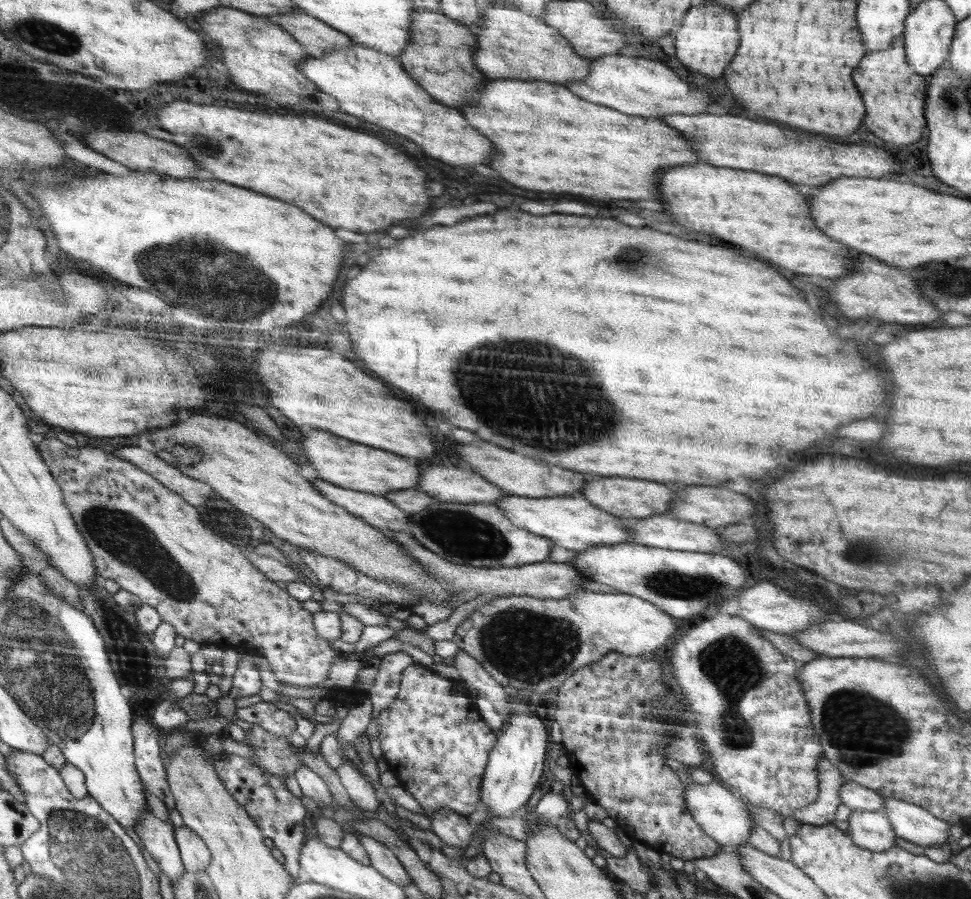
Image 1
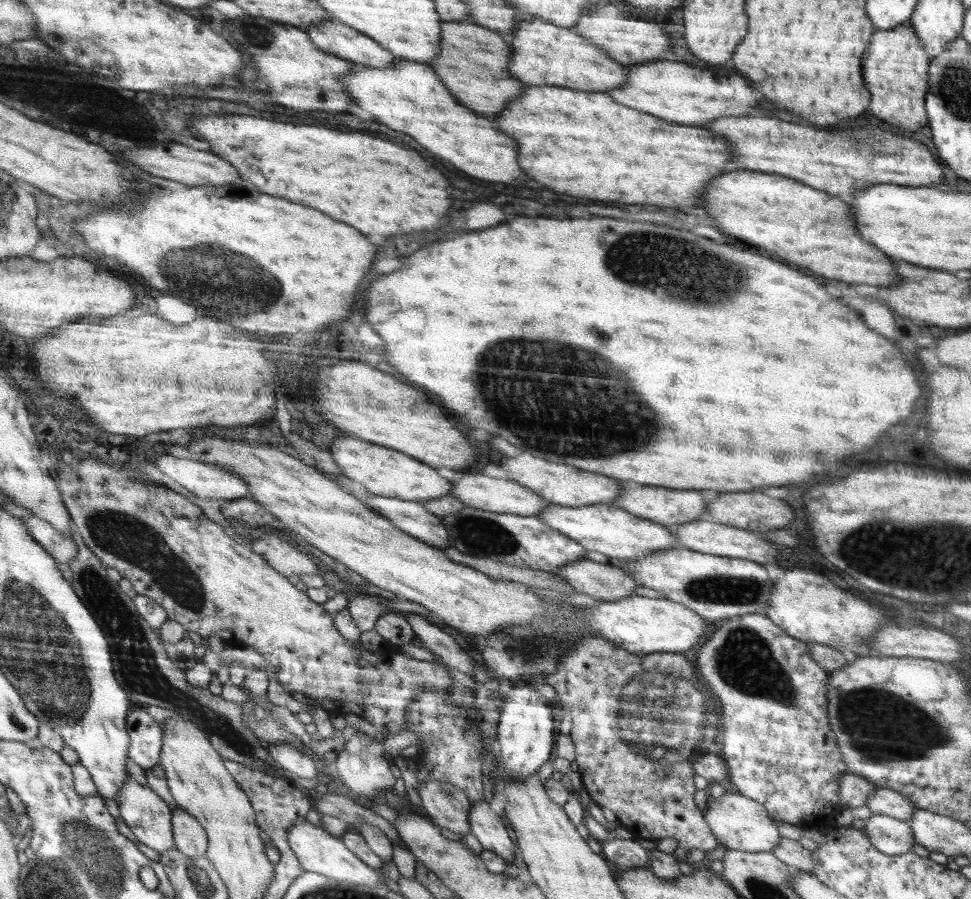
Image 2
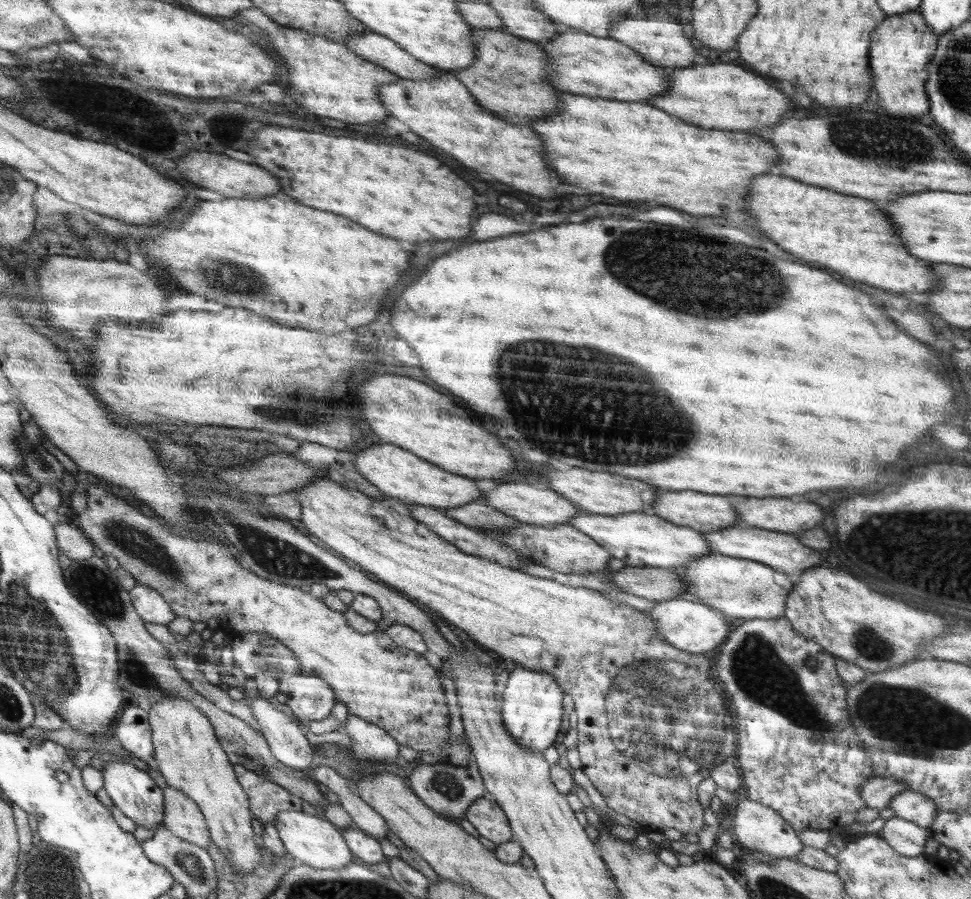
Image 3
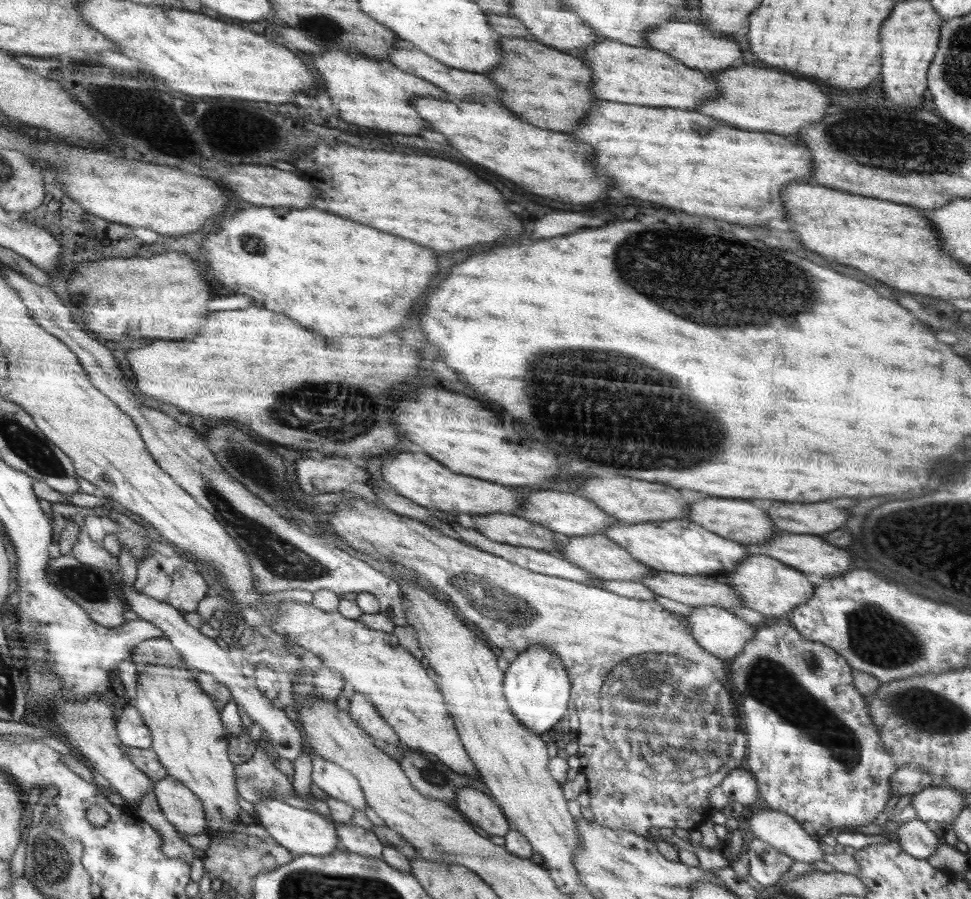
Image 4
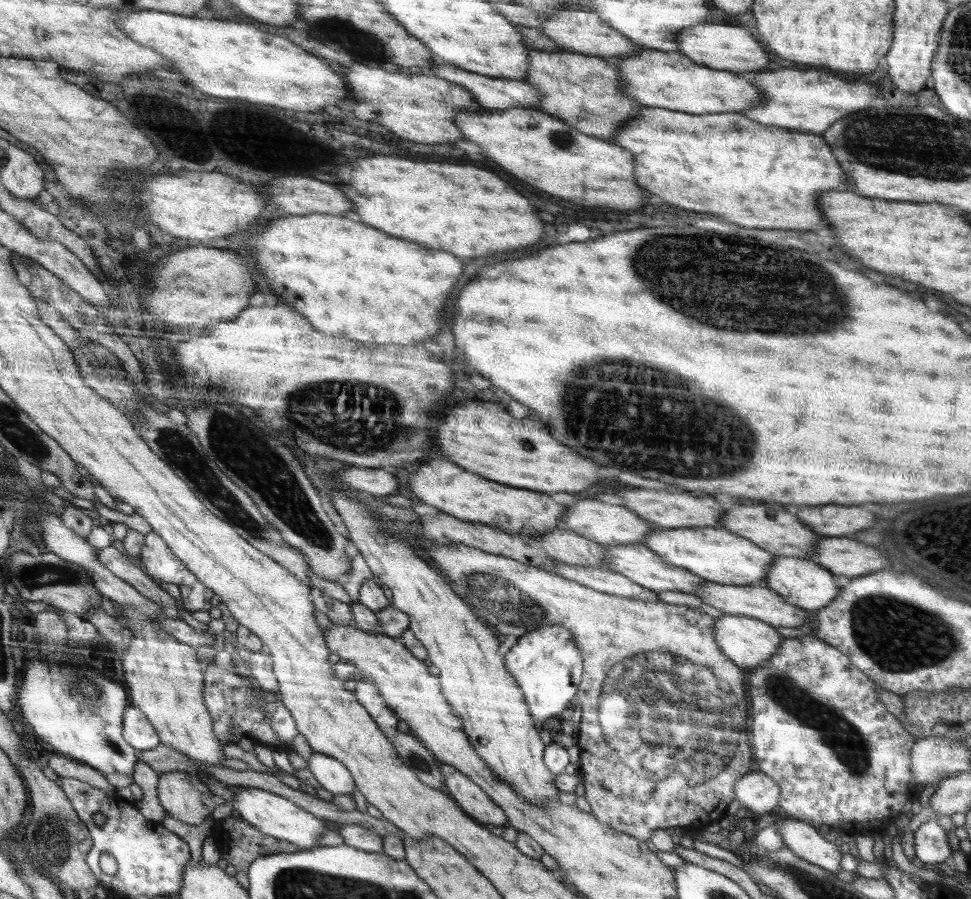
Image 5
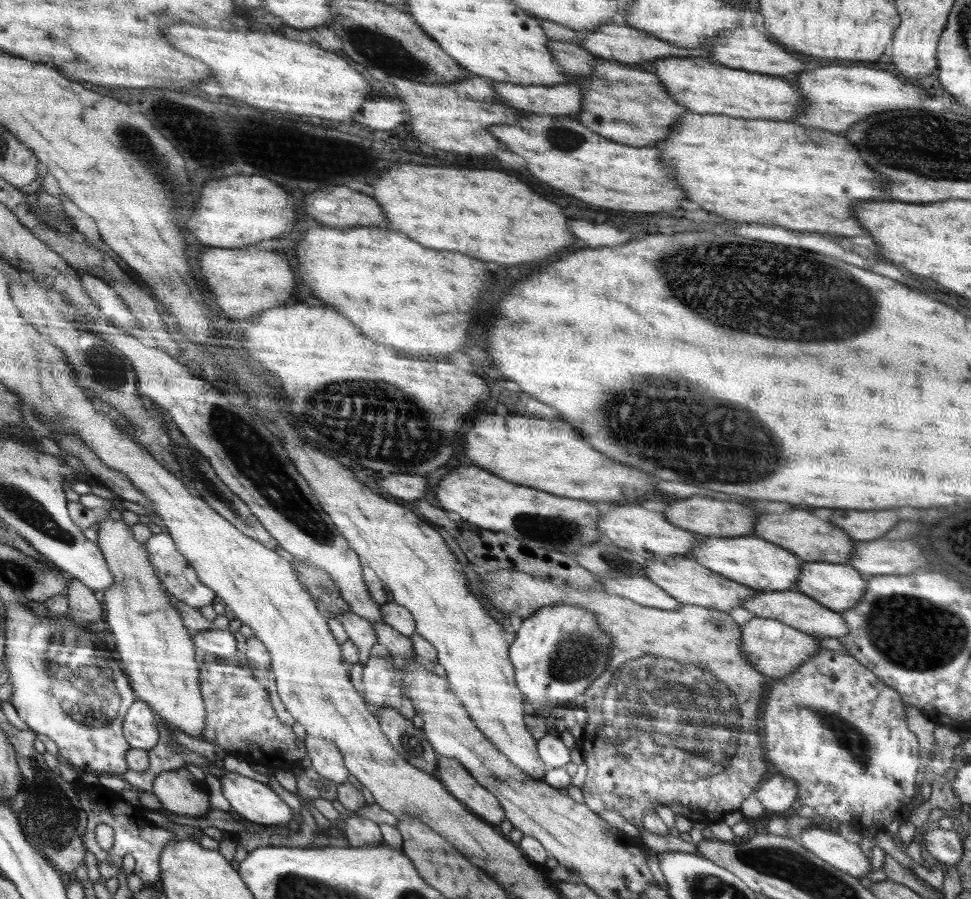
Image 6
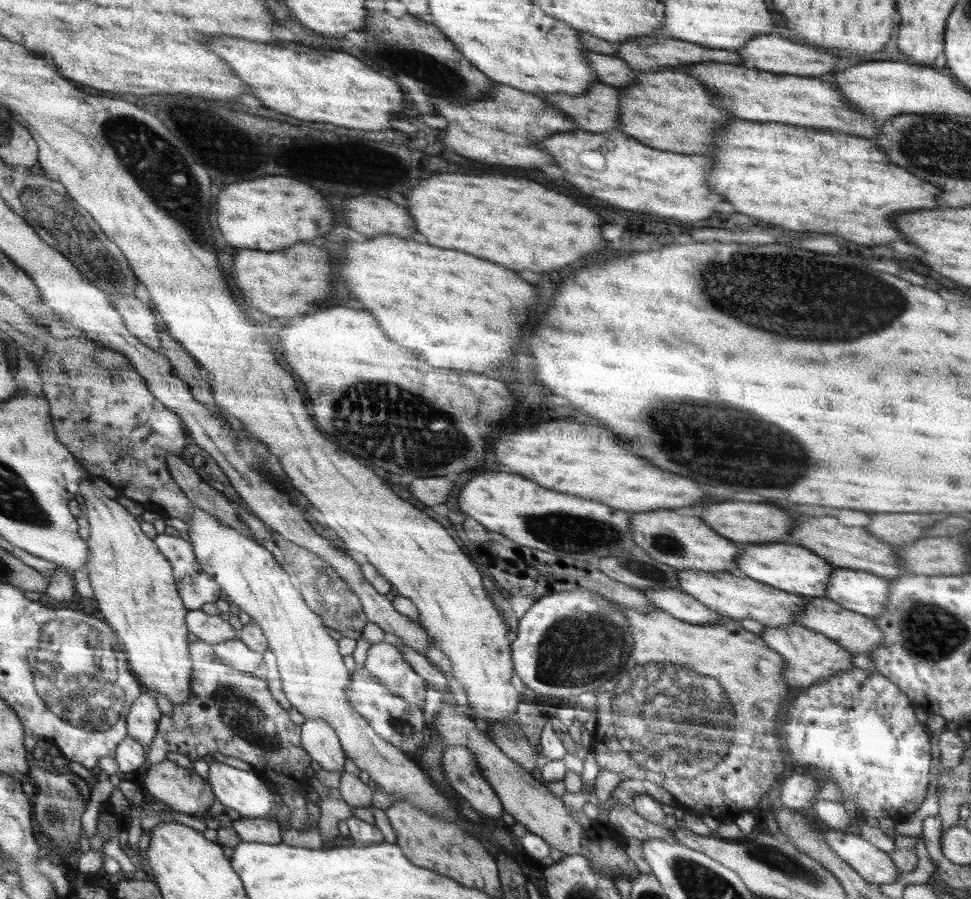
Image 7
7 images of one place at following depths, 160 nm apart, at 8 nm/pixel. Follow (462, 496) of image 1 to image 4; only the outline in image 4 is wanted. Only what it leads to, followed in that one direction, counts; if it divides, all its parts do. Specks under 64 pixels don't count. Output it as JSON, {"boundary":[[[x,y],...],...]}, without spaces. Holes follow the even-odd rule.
{"boundary":[[[532,488],[521,490],[521,492],[524,494],[525,500],[520,516],[553,530],[559,536],[603,534],[612,521],[618,521],[612,515],[605,513],[599,506],[596,506],[596,503],[590,499],[576,496],[574,493],[563,493],[562,490],[554,491],[553,489],[532,490]]]}

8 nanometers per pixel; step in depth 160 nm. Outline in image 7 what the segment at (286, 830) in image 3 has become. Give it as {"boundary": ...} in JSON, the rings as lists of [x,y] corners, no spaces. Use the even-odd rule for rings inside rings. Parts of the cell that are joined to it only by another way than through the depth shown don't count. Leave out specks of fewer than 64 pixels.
{"boundary":[[[208,758],[208,760],[209,771],[207,782],[211,785],[215,797],[218,798],[222,804],[237,810],[242,817],[262,817],[265,819],[274,817],[272,808],[276,802],[274,802],[272,797],[273,791],[265,785],[260,775],[254,770],[241,770],[213,759]]]}

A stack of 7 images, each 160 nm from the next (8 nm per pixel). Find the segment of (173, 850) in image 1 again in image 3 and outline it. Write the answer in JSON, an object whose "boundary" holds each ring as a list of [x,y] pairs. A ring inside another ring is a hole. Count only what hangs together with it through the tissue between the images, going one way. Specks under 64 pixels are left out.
{"boundary":[[[108,762],[108,766],[101,770],[103,774],[103,788],[105,788],[116,805],[124,814],[131,818],[137,826],[144,826],[155,833],[163,825],[165,799],[163,790],[148,775],[131,763]]]}

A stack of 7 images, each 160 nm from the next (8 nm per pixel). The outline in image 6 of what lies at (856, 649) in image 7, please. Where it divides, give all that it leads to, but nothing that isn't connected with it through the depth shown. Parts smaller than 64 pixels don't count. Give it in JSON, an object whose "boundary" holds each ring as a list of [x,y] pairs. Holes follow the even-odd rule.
{"boundary":[[[796,590],[757,591],[740,606],[751,612],[756,617],[778,619],[797,630],[822,637],[840,639],[846,636],[848,628],[844,624],[844,618],[836,611],[829,610],[823,604],[817,603],[813,598]]]}

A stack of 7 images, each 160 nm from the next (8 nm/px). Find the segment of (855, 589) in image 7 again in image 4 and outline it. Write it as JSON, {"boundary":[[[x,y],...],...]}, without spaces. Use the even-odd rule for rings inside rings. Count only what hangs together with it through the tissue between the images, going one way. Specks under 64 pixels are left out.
{"boundary":[[[749,555],[730,572],[716,575],[714,578],[728,583],[737,592],[744,607],[763,616],[790,615],[796,606],[810,600],[815,593],[815,586],[810,583],[808,575],[803,571],[764,555]]]}

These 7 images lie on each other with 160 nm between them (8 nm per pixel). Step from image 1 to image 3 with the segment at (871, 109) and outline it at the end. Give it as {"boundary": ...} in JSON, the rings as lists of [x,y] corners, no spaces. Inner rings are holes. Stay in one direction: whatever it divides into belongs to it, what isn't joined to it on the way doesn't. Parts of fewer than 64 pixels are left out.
{"boundary":[[[919,10],[886,17],[872,34],[870,42],[870,68],[880,106],[888,114],[920,116],[928,112],[930,102],[925,84],[928,64],[935,55],[939,37],[929,28]]]}

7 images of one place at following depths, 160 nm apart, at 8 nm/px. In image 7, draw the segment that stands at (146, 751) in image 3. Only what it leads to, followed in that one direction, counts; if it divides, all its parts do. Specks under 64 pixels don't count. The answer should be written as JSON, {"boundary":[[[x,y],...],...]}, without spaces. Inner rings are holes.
{"boundary":[[[143,690],[126,716],[127,733],[134,740],[148,746],[157,733],[162,715],[155,696]]]}

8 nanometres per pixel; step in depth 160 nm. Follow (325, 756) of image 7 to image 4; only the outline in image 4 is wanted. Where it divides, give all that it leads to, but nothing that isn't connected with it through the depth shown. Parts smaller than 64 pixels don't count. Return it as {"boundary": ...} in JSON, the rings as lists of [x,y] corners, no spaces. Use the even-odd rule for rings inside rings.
{"boundary":[[[317,756],[312,760],[311,779],[328,796],[344,801],[354,810],[367,807],[365,796],[359,782],[351,772]]]}

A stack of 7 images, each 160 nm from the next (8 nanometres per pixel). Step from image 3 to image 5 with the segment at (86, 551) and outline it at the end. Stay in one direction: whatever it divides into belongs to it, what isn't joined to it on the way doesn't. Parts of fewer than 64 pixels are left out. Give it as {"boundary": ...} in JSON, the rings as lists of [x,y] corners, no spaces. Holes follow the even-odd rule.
{"boundary":[[[112,544],[106,548],[96,548],[95,551],[99,561],[108,567],[108,570],[111,570],[127,583],[131,583],[140,594],[159,603],[159,606],[164,608],[164,612],[167,612],[166,618],[181,619],[176,599],[150,579],[142,569],[136,567],[132,561],[122,555]]]}

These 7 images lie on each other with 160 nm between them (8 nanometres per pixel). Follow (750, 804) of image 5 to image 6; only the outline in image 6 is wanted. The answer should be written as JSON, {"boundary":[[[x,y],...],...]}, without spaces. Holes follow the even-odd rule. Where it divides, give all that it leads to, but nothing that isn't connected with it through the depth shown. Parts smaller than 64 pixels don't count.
{"boundary":[[[772,774],[766,777],[756,789],[756,797],[766,811],[784,812],[797,800],[799,787],[784,775]]]}

